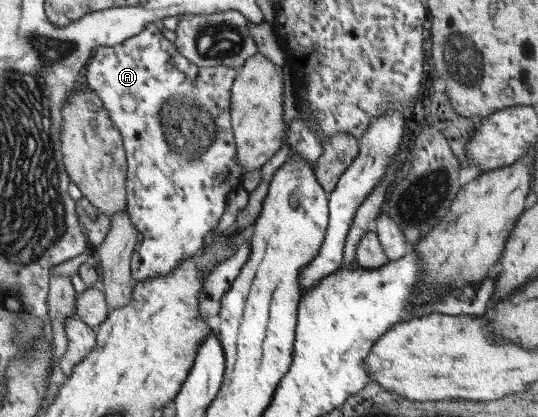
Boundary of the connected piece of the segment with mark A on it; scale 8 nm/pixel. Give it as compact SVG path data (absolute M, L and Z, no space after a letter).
M147 23L139 34L125 40L125 42L113 46L100 46L93 51L86 68L84 69L88 86L95 90L97 95L103 101L103 107L107 109L111 121L119 129L125 149L128 174L126 177L127 192L127 213L131 217L131 223L137 229L140 236L140 242L136 246L131 258L131 276L135 282L145 281L149 277L157 277L157 275L165 275L169 271L175 269L183 259L195 255L204 248L205 238L211 234L213 228L217 228L217 224L227 208L227 198L229 193L233 193L242 184L243 169L237 164L237 147L233 136L231 126L231 90L234 84L234 78L239 72L238 68L231 66L217 65L201 68L193 61L182 56L177 49L176 43L170 42L163 33L157 28L155 23Z

